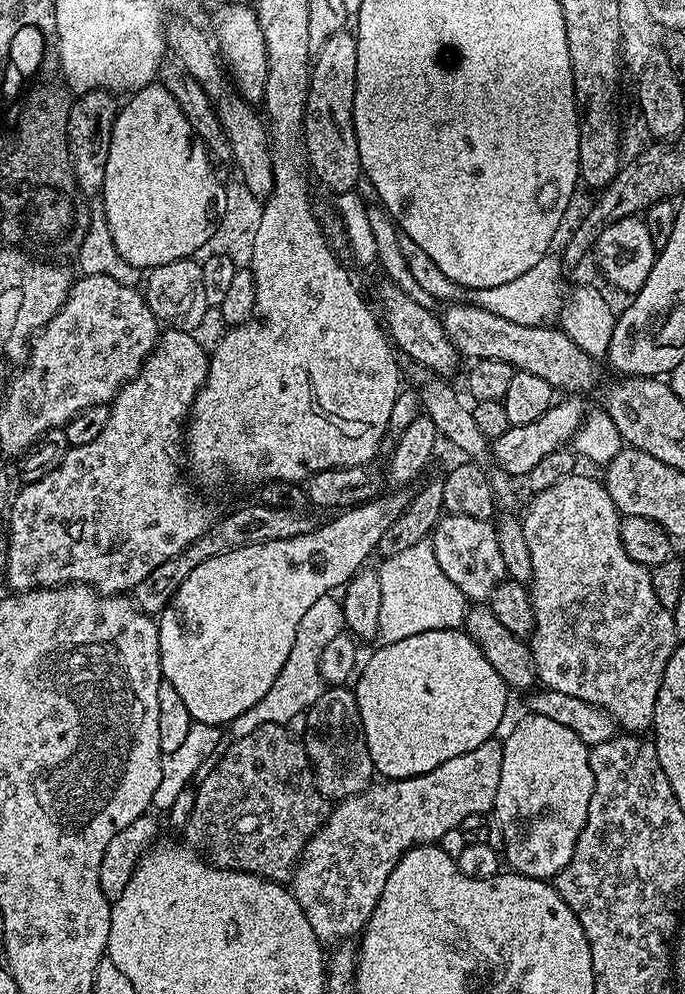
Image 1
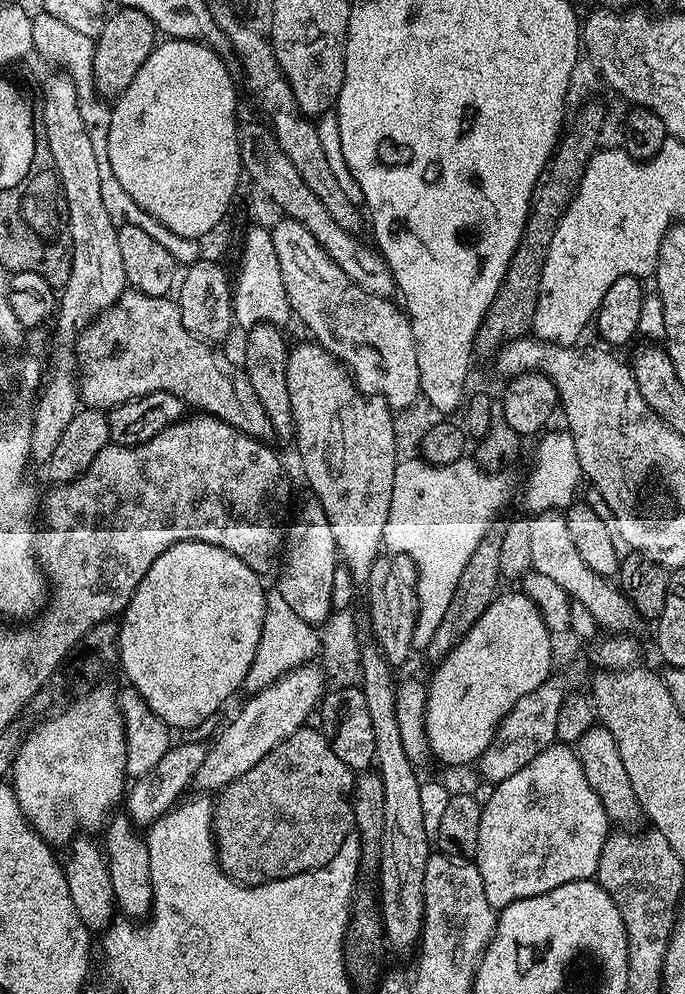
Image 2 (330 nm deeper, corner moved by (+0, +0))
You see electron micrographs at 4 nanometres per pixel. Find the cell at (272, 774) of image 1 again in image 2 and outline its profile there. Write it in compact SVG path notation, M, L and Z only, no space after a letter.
M305 726L299 728L294 734L290 734L290 738L286 738L286 742L274 746L274 750L270 750L270 754L266 754L266 758L262 758L262 762L258 762L258 766L250 766L250 770L246 770L246 774L242 774L242 778L238 778L233 784L229 784L227 788L223 789L217 795L220 797L215 797L212 810L212 836L216 840L216 861L220 864L221 870L226 876L240 884L265 884L309 872L330 862L330 858L334 858L334 854L338 854L342 842L346 842L346 838L353 835L354 832L355 820L351 802L353 779L352 769L346 766L346 762L342 762L342 758L338 758L338 754L334 754L334 750L330 750L323 731L316 729L315 732L312 726Z

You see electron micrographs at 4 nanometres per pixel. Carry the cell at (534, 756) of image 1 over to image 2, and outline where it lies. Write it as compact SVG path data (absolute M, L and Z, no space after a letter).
M552 744L542 750L542 754L530 758L518 774L510 774L510 778L495 785L491 791L488 801L485 799L482 804L474 863L478 874L482 874L486 902L490 902L493 910L503 910L522 898L546 894L546 890L566 886L566 882L595 877L602 846L610 834L610 821L598 794L594 794L590 782L586 782L586 774L582 774L582 766L569 745Z

